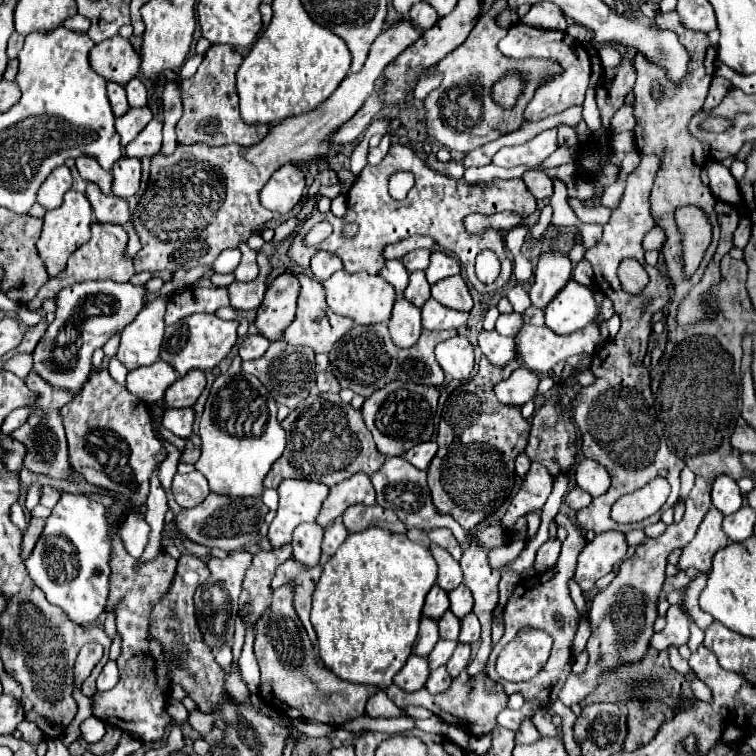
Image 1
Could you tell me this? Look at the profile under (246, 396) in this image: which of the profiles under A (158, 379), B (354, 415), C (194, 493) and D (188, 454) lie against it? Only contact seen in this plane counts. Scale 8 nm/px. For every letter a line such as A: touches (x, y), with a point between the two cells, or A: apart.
A: apart
B: touches (280, 454)
C: touches (205, 478)
D: touches (199, 456)

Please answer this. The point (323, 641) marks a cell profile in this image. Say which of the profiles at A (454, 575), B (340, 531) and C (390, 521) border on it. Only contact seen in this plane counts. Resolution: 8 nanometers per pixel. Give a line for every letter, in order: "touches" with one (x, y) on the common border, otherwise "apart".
A: touches (435, 562)
B: touches (340, 546)
C: touches (378, 527)

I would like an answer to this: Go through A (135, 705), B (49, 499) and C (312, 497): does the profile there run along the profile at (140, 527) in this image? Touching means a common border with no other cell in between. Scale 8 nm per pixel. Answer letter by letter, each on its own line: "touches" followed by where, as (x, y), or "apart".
A: touches (123, 545)
B: apart
C: apart

